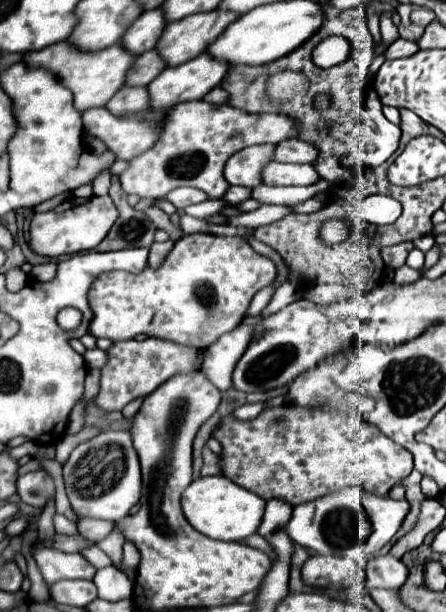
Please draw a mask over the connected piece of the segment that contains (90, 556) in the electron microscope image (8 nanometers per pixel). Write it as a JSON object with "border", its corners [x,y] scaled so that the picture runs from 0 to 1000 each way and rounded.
{"border":[[[195,892],[195,895],[186,895],[182,902],[177,902],[204,925],[213,925],[213,928],[235,928],[235,925],[249,925],[253,918],[244,915],[244,908],[222,895],[222,892]]]}

